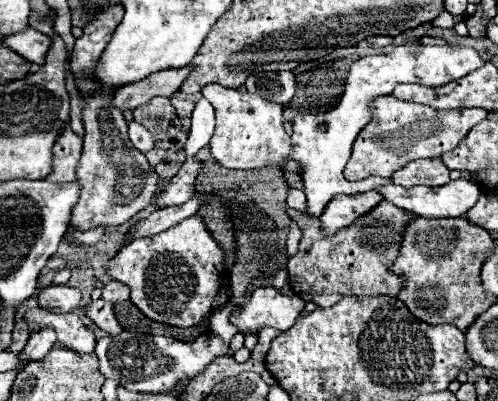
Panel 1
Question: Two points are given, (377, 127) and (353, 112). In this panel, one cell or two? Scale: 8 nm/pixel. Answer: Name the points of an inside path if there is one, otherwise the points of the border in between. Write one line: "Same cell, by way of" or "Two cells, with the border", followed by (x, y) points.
Two cells, with the border (392, 95), (380, 96), (370, 104), (371, 120), (360, 130), (353, 148), (350, 150), (349, 160), (344, 171)

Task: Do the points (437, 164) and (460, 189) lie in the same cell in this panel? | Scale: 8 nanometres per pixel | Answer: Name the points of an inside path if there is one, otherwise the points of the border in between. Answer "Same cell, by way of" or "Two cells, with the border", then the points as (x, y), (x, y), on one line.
Two cells, with the border (393, 183), (397, 184), (398, 186), (403, 186), (406, 188), (413, 188), (416, 186), (429, 186), (435, 188), (445, 186), (451, 180)

